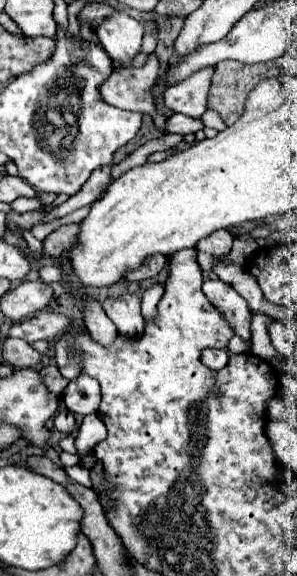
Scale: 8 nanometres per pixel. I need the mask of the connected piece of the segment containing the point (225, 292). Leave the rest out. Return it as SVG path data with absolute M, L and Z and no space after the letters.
M210 278L202 286L206 298L218 308L228 314L228 322L232 322L232 328L242 338L250 340L250 316L248 316L248 304L246 300L228 284L224 284L218 278Z

